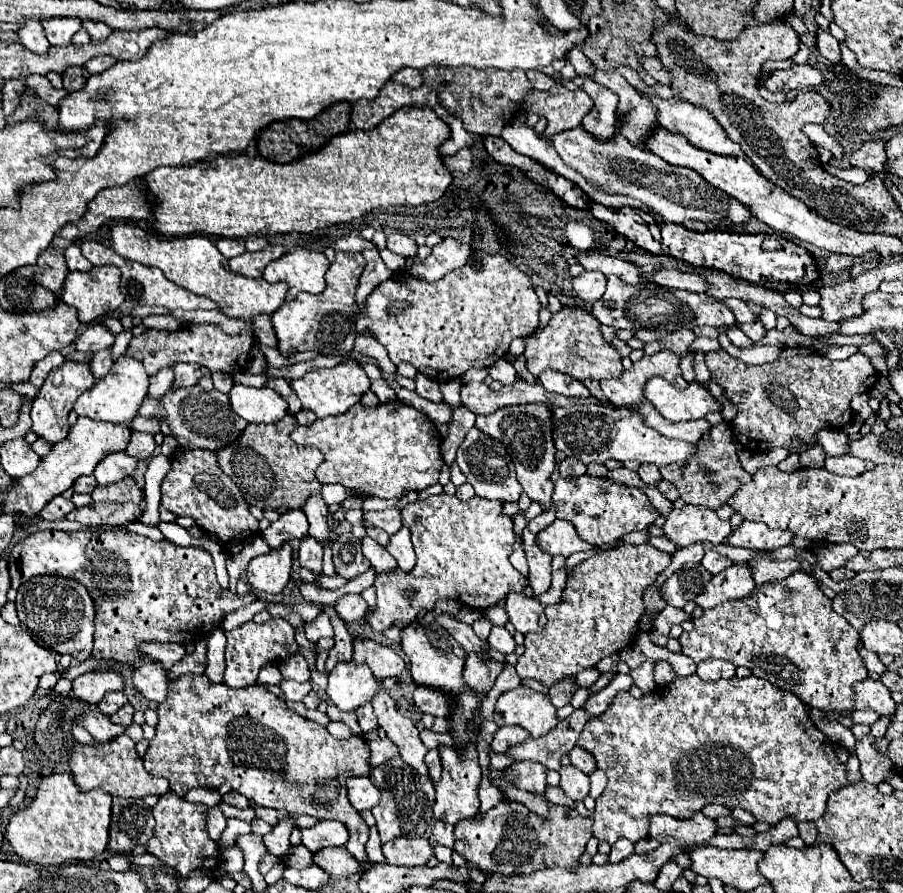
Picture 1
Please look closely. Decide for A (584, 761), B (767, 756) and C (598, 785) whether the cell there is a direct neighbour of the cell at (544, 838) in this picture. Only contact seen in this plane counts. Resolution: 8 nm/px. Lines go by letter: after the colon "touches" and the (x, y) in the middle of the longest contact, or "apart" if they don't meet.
A: apart
B: touches (592, 826)
C: apart

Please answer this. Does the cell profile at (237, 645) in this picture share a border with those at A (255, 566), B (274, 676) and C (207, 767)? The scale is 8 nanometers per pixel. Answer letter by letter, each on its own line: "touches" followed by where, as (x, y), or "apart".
A: apart
B: touches (262, 667)
C: touches (240, 687)

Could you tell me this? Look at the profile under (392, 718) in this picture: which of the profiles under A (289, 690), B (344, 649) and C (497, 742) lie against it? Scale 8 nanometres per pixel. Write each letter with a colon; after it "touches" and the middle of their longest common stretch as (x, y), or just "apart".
A: apart
B: apart
C: apart

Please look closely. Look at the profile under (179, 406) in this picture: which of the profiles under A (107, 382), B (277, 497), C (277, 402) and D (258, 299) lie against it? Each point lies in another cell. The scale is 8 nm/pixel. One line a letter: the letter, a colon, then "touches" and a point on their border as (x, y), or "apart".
A: touches (140, 405)
B: touches (232, 441)
C: touches (234, 410)
D: apart

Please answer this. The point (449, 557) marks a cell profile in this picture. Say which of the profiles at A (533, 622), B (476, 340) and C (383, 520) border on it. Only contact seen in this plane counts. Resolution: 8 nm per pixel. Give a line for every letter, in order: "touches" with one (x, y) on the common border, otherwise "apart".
A: touches (511, 592)
B: apart
C: touches (401, 518)

